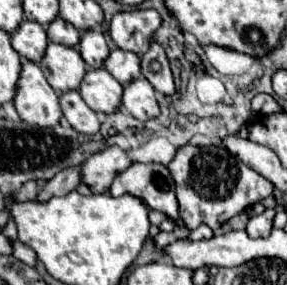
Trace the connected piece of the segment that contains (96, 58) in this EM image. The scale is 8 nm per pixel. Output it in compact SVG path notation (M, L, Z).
M97 29L85 31L81 37L81 43L79 43L79 53L89 67L93 67L93 69L103 67L105 59L109 57L109 47L105 41L105 35Z

